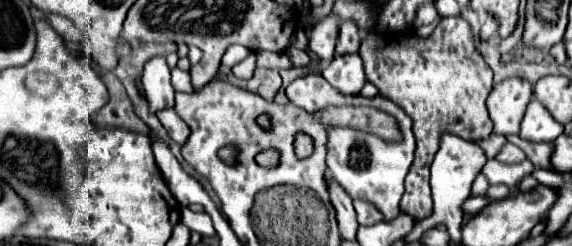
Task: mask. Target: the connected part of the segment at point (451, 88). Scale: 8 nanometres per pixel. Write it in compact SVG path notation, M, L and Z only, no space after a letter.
M444 17L436 25L436 29L432 31L432 35L428 39L418 39L416 35L410 35L410 33L392 39L392 37L376 35L374 31L370 31L366 35L366 39L362 41L360 57L364 61L366 79L370 83L374 83L384 97L388 97L390 101L400 105L406 111L406 115L410 115L414 121L412 131L416 137L416 157L414 157L412 167L404 181L404 195L400 201L400 209L402 209L402 213L410 215L412 219L422 221L432 215L428 169L438 151L442 133L452 133L452 135L458 135L472 143L488 139L492 133L492 121L486 111L486 97L490 95L490 89L492 89L492 69L484 63L482 55L476 51L470 25L462 17Z

